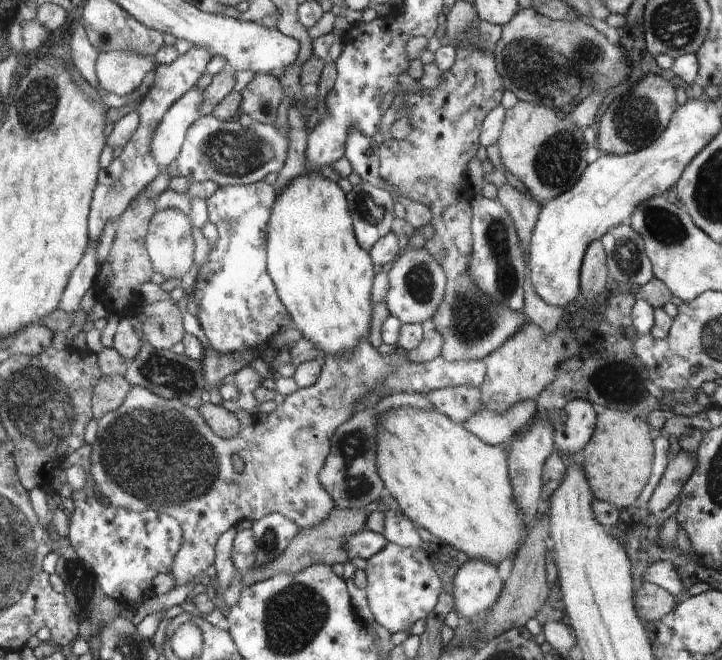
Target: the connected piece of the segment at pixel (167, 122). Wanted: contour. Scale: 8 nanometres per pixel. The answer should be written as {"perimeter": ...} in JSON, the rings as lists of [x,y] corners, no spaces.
{"perimeter":[[[195,85],[165,112],[154,131],[153,143],[150,144],[150,152],[159,169],[170,167],[177,160],[189,126],[200,118],[200,106],[204,104],[202,100],[204,88],[200,89]]]}

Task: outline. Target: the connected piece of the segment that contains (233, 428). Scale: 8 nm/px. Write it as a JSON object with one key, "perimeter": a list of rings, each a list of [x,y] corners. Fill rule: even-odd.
{"perimeter":[[[205,403],[197,408],[197,412],[202,414],[202,418],[213,429],[213,433],[224,439],[236,438],[243,429],[236,415],[226,410],[224,405]]]}

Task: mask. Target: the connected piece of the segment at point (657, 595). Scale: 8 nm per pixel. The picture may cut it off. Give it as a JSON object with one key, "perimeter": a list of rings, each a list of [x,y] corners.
{"perimeter":[[[644,582],[638,587],[637,598],[638,616],[642,616],[646,623],[660,620],[676,606],[676,597],[650,582]]]}

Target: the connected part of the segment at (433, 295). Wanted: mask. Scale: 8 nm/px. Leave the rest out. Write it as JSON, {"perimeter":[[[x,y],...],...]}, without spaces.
{"perimeter":[[[408,244],[396,256],[391,270],[388,272],[388,292],[384,298],[390,315],[402,322],[422,324],[432,318],[438,310],[438,305],[444,298],[446,288],[446,274],[442,264],[434,256],[424,250],[424,246],[415,248]]]}

